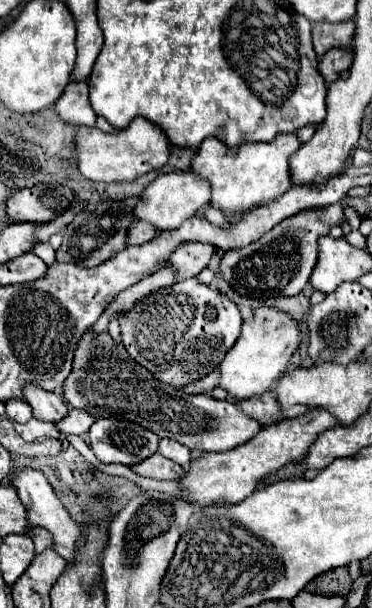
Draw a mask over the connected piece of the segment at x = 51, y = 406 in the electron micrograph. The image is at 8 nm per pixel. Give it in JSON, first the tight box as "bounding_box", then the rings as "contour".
{"bounding_box":[23,384,67,422],"contour":[[[35,384],[23,386],[23,400],[33,408],[33,418],[37,420],[59,422],[63,416],[67,416],[67,406],[61,396],[55,392],[41,390]]]}

